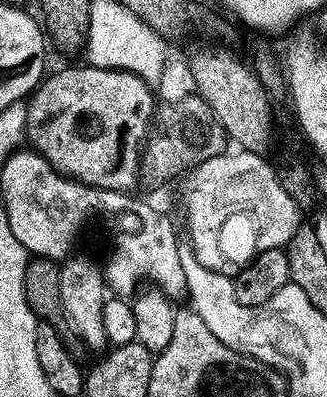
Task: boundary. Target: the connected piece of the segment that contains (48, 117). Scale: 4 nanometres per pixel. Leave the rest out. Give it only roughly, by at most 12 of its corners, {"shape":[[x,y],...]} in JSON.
{"shape":[[90,65],[44,78],[27,139],[60,175],[134,192],[152,85]]}

